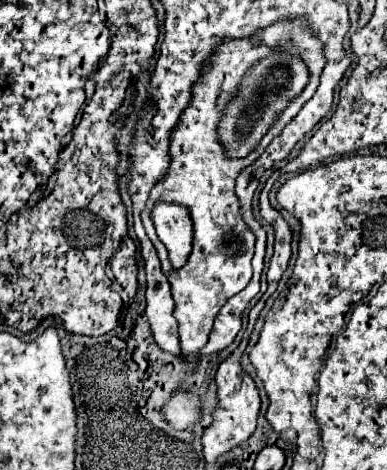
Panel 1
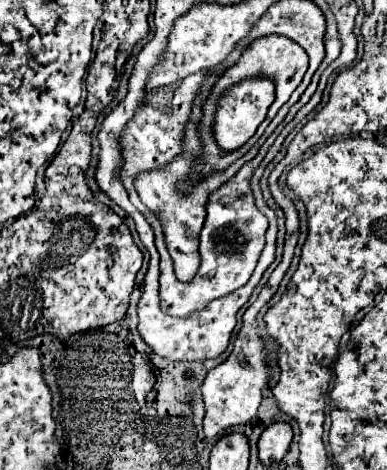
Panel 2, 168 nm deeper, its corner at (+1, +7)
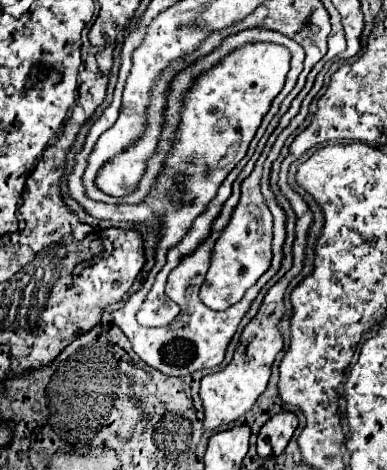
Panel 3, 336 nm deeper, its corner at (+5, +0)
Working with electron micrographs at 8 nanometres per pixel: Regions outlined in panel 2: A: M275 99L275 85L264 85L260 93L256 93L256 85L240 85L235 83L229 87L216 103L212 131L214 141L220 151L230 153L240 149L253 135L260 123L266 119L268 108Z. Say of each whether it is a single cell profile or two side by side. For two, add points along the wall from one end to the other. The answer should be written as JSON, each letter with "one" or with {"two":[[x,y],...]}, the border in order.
{"A":"one"}

